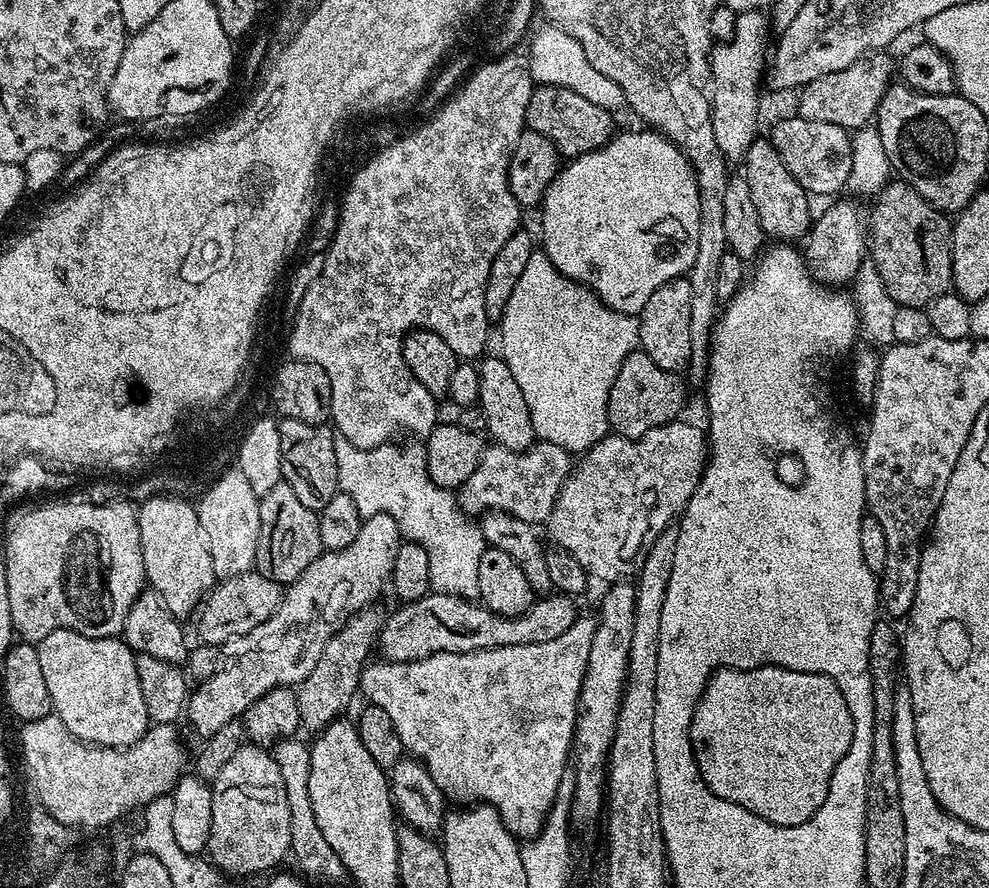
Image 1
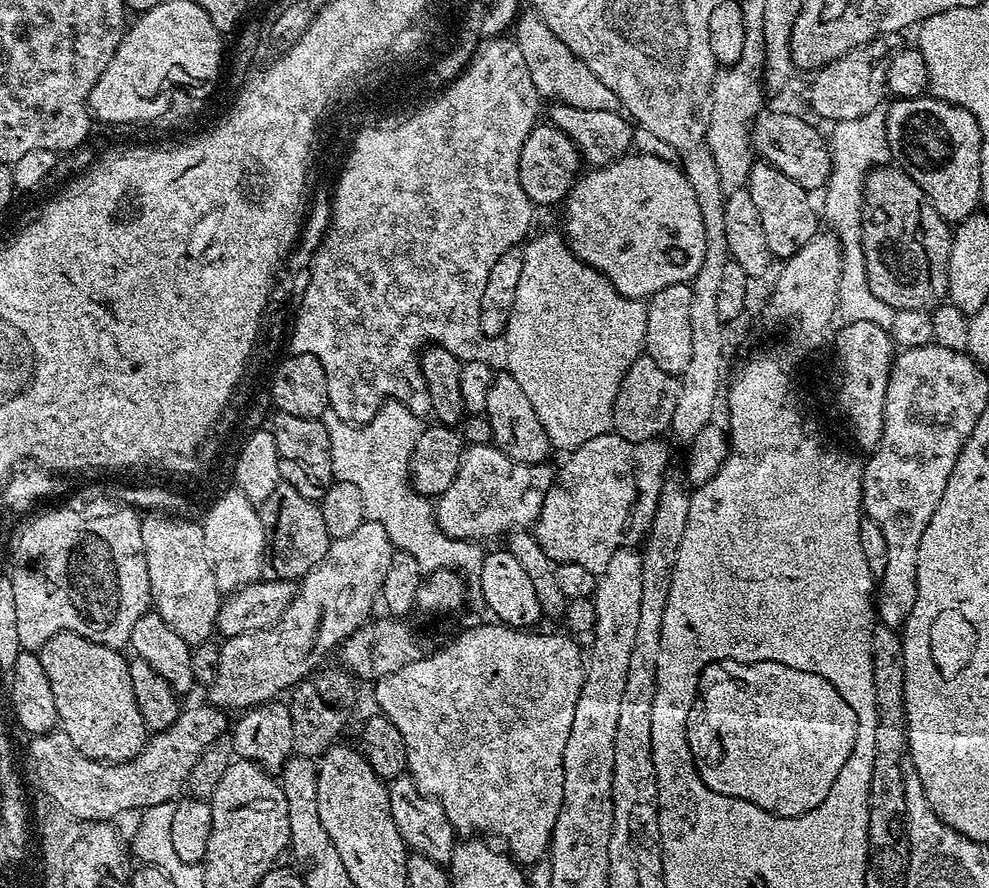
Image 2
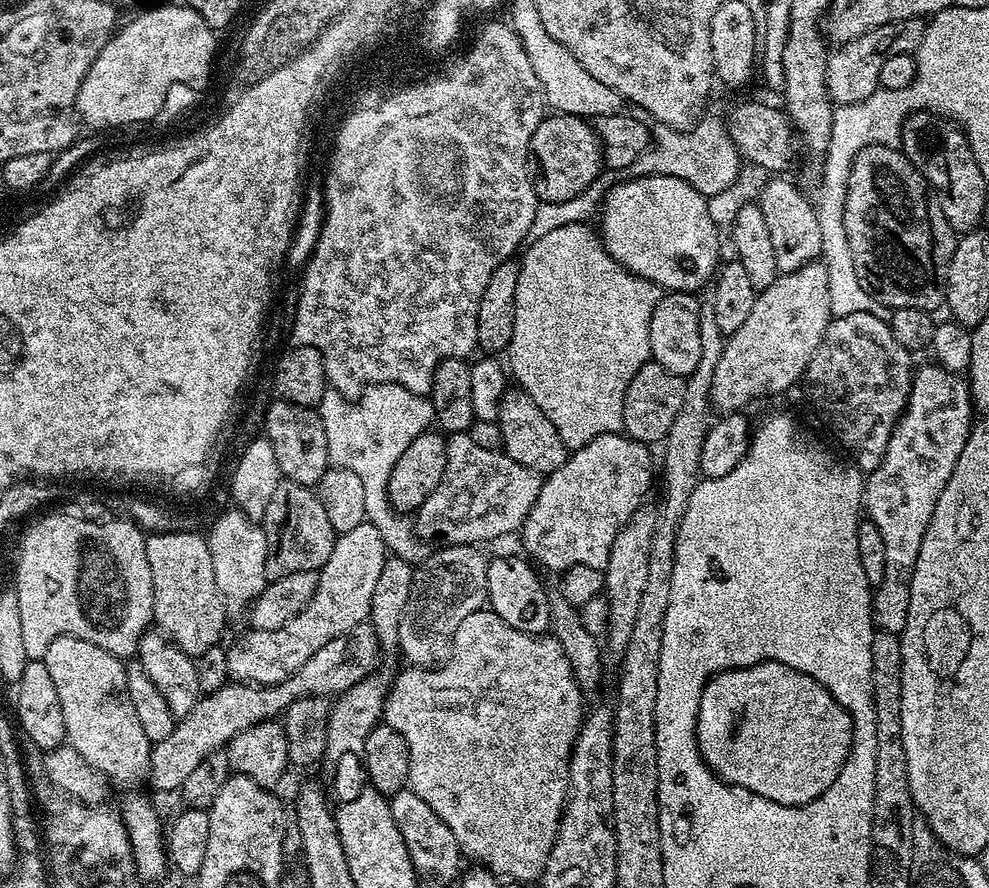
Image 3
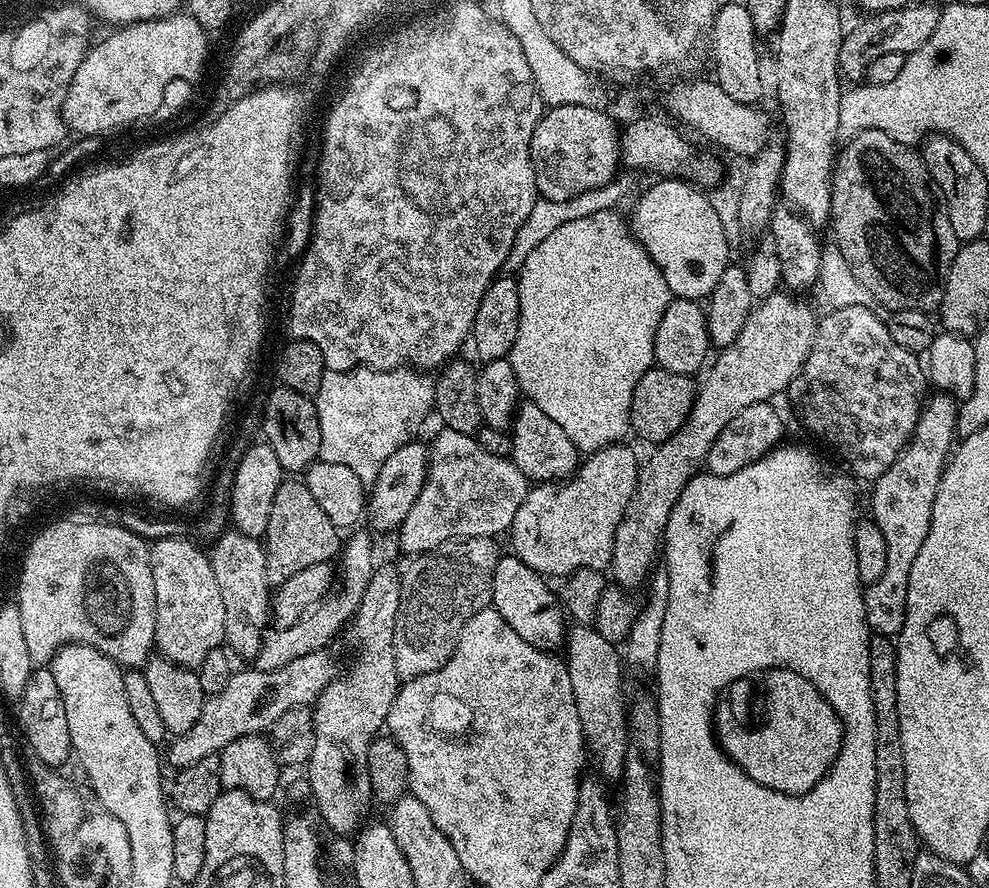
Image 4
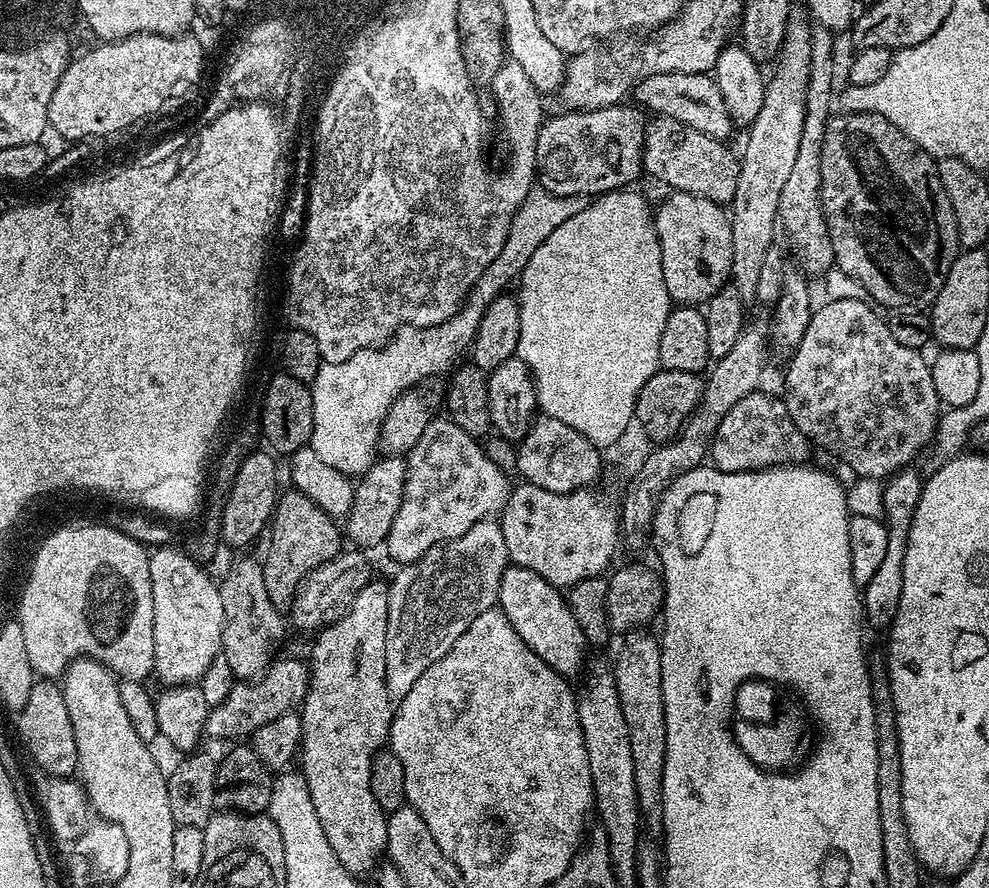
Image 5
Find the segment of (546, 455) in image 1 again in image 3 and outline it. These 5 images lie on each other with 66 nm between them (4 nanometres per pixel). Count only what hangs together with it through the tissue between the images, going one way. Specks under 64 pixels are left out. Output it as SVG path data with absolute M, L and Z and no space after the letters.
M453 432L451 433L451 435L447 437L447 441L448 441L448 445L446 446L446 470L442 474L442 480L438 482L438 486L434 490L434 494L430 494L430 498L426 498L426 502L422 502L422 506L420 507L420 509L418 509L418 511L415 513L415 516L414 516L414 527L417 533L419 533L419 535L423 537L425 541L433 542L432 540L440 540L436 542L443 542L445 545L448 545L448 546L455 546L458 544L474 544L477 546L484 546L484 543L486 543L487 540L496 540L499 538L499 536L510 535L511 532L519 533L521 529L523 529L524 527L525 518L527 518L528 515L530 514L530 510L532 509L532 507L534 506L534 502L538 498L538 490L540 489L540 486L542 483L541 473L535 472L534 470L530 470L529 468L527 468L526 466L522 466L518 462L514 462L511 458L509 458L507 454L505 454L503 450L498 451L498 452L495 452L494 450L482 450L482 446L478 446L476 443L470 442L470 438L468 437L467 432Z

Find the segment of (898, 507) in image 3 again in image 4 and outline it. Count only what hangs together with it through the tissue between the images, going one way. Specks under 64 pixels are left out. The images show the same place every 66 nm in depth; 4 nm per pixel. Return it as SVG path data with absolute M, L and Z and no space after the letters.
M937 391L929 395L920 410L920 417L916 423L914 434L908 440L908 445L898 454L894 466L886 470L871 485L872 488L872 512L870 519L882 530L882 538L886 538L886 567L878 578L871 581L864 588L864 621L868 623L869 633L877 636L899 637L904 619L906 618L906 590L910 584L910 566L914 564L914 558L918 556L918 550L922 548L922 542L926 540L926 530L930 528L930 514L934 504L934 494L938 494L938 482L944 473L944 467L954 451L956 435L956 409L958 401L956 397L946 392Z

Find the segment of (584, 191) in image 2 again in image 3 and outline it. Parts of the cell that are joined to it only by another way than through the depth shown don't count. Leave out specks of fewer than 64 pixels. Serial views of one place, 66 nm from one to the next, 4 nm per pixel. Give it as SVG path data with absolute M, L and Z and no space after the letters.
M646 176L616 183L605 194L599 216L604 249L629 272L653 280L661 289L695 293L713 279L721 263L722 232L710 218L706 197L676 177Z

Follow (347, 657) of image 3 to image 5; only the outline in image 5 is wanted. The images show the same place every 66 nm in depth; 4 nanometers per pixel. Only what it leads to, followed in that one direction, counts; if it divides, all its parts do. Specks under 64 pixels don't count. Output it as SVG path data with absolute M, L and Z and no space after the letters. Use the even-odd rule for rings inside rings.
M273 659L268 668L255 680L238 682L226 694L226 702L215 705L208 714L207 735L251 737L266 722L274 722L282 714L293 711L303 705L304 696L308 693L310 668L300 660ZM296 704L296 705L295 705Z

